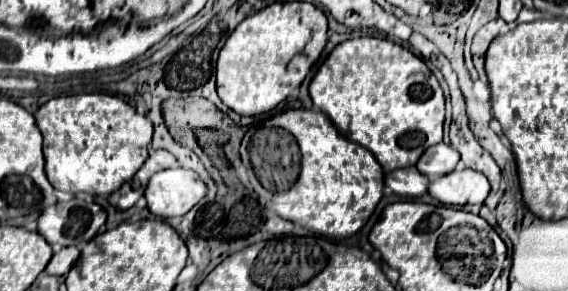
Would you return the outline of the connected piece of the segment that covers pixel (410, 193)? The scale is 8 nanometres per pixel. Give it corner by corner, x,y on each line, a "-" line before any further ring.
416,167
396,169
384,177
384,183
400,197
422,197
428,193
428,177
418,173

